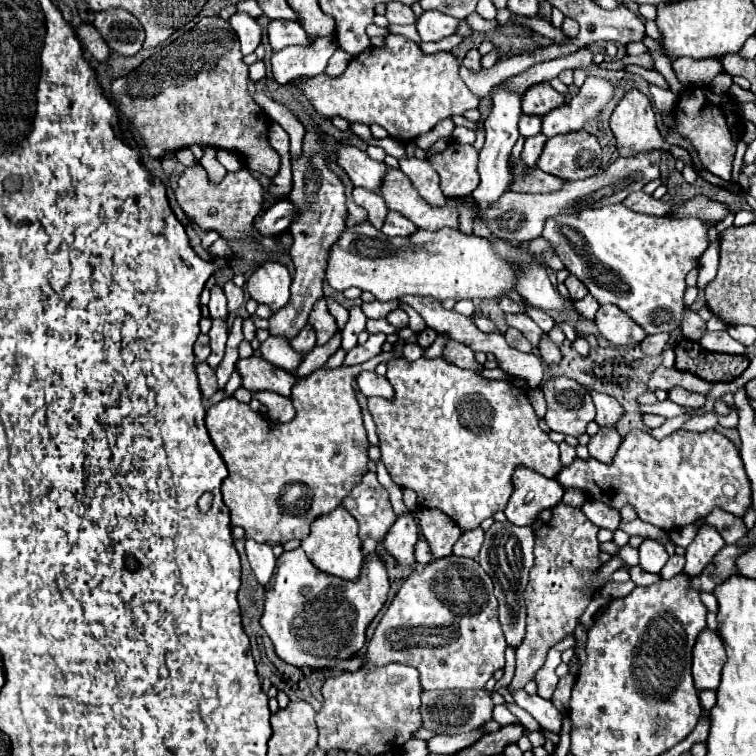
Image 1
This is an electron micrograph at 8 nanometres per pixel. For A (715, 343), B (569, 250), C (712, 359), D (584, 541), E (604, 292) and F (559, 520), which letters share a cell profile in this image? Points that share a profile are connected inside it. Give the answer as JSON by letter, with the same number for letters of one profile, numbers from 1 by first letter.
{"A":1,"B":2,"C":3,"D":4,"E":2,"F":4}

